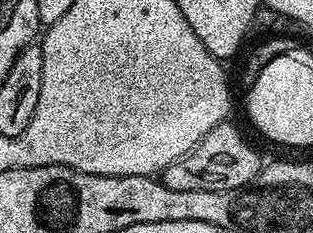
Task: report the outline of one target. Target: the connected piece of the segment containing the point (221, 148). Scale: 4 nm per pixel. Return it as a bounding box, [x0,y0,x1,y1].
[162,122,262,190]

